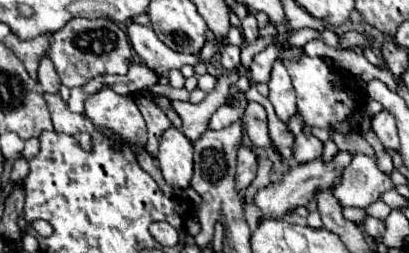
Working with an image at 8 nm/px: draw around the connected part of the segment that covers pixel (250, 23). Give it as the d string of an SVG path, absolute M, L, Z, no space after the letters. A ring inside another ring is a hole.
M247 16L247 18L243 18L243 20L241 20L241 26L243 26L243 34L245 34L245 40L247 40L247 42L257 40L257 36L259 36L259 28L257 28L257 20L255 20L255 16Z

